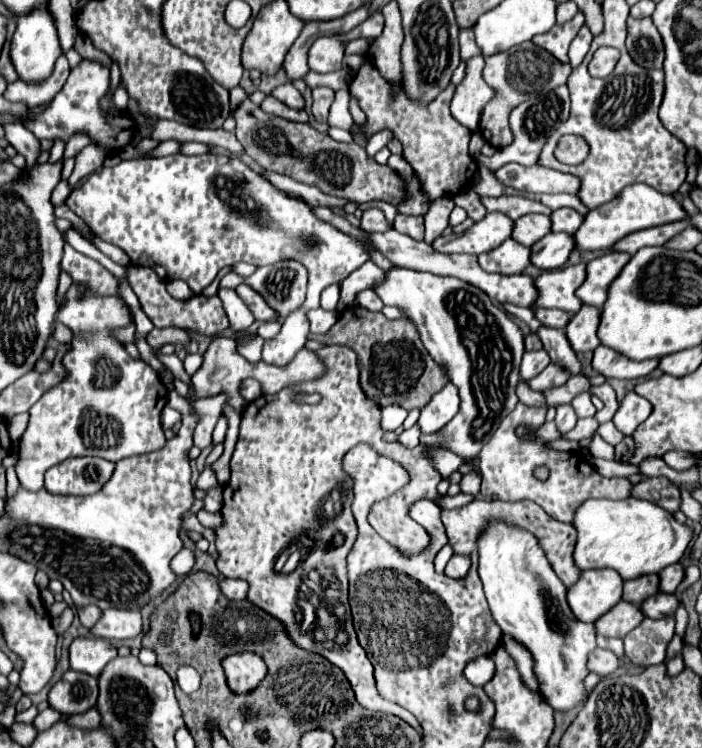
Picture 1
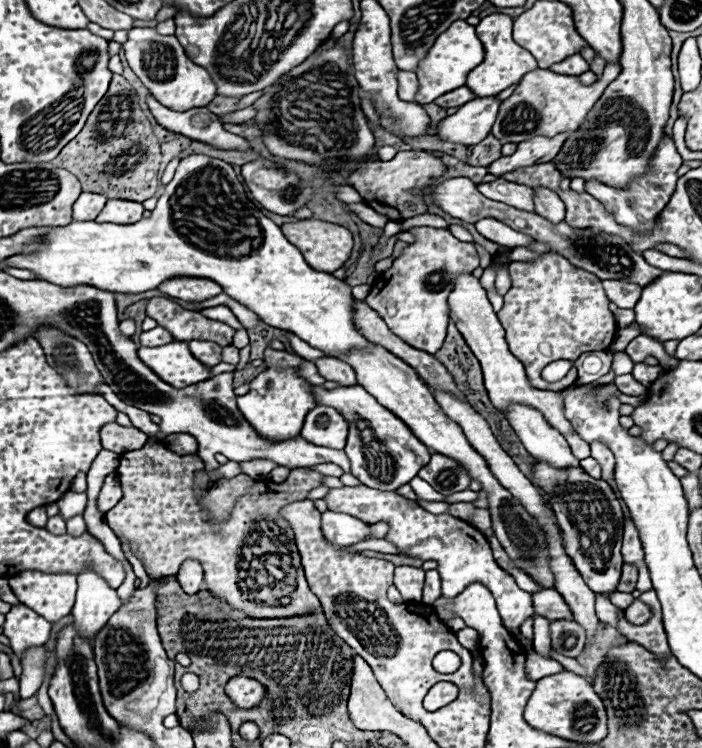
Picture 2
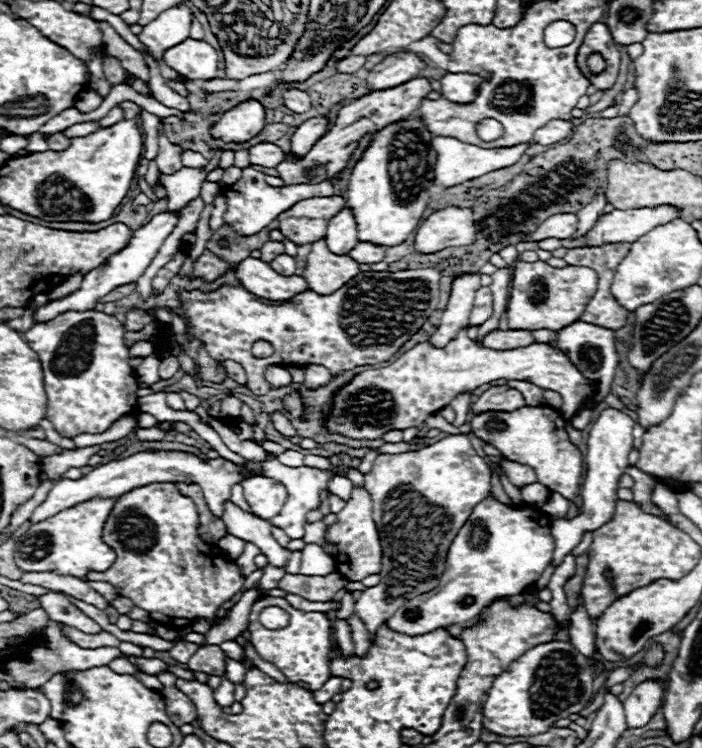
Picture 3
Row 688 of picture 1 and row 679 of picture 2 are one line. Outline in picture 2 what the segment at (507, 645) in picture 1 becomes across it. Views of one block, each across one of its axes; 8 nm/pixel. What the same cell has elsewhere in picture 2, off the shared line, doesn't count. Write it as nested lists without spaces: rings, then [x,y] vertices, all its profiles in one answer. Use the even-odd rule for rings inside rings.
[[[533,650],[526,655],[526,675],[530,680],[538,681],[550,672],[562,672],[562,664],[552,658],[543,657]]]

